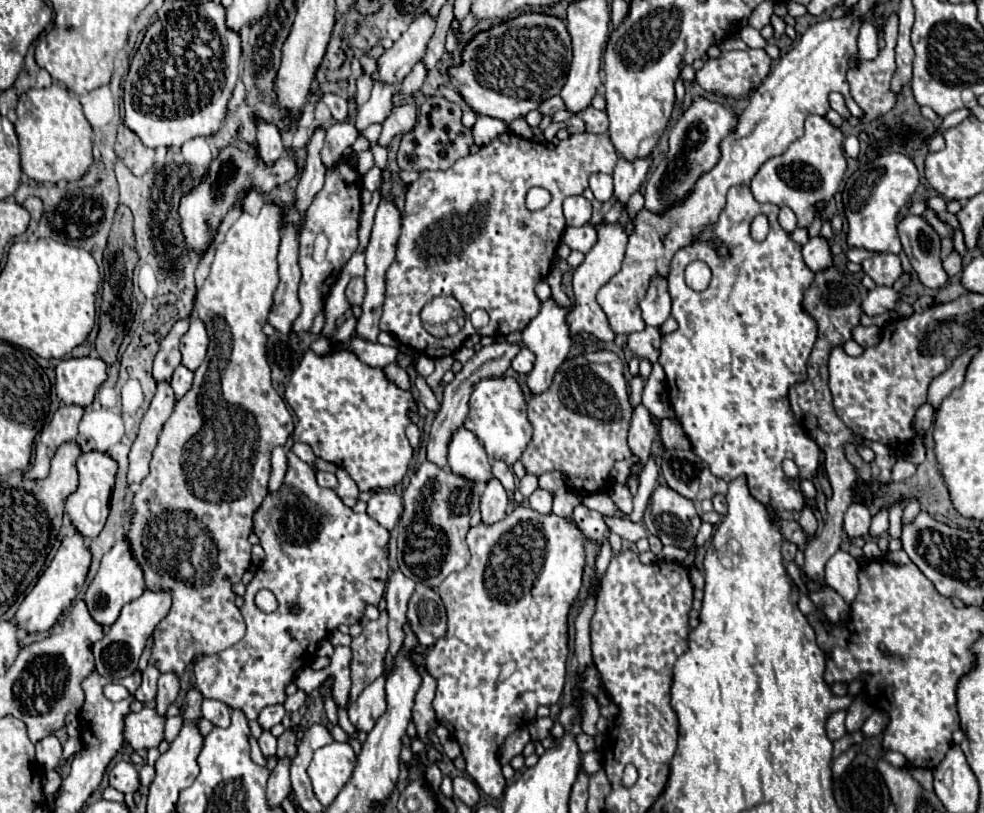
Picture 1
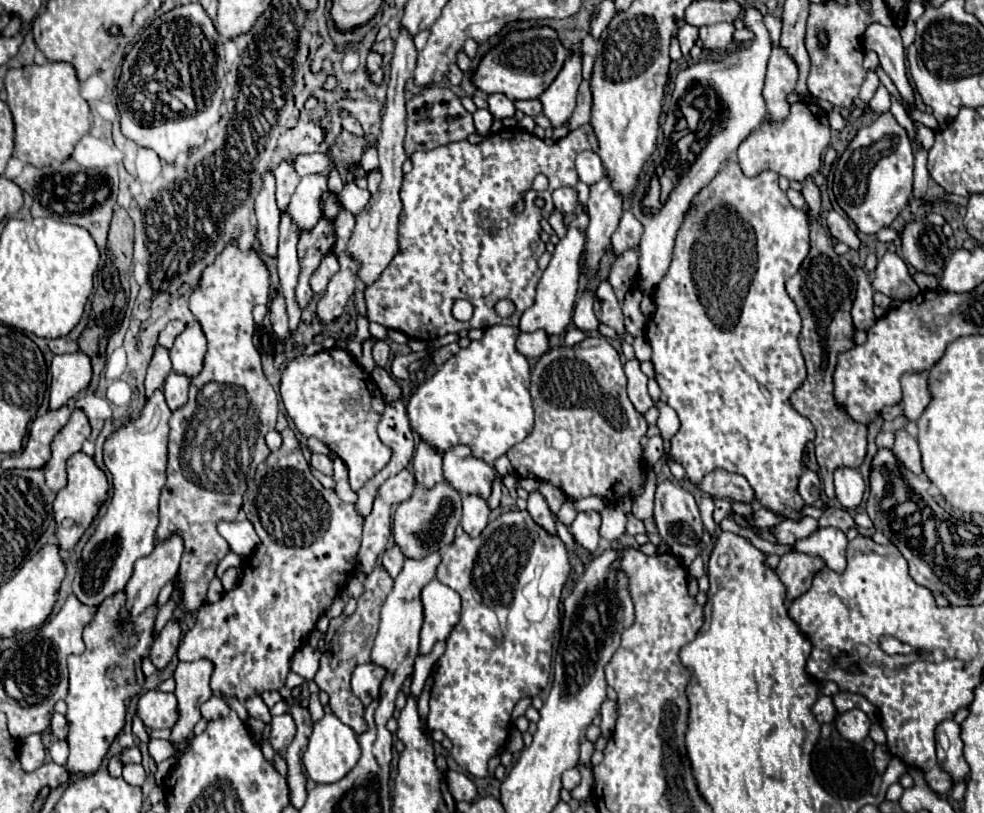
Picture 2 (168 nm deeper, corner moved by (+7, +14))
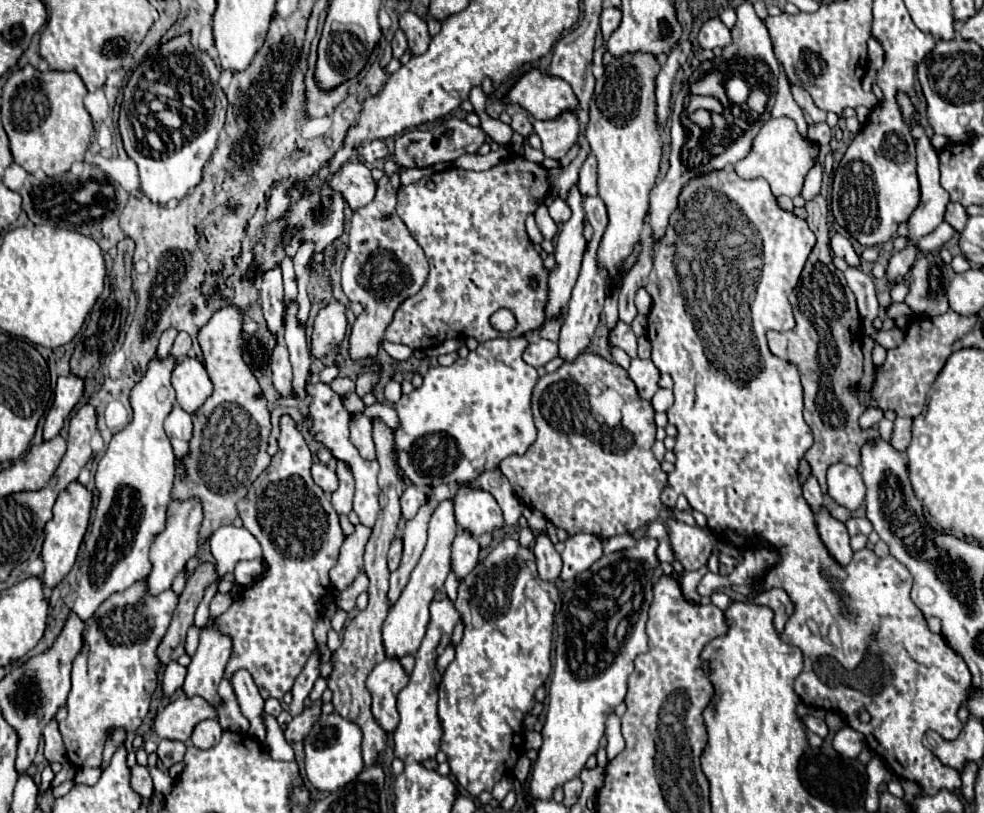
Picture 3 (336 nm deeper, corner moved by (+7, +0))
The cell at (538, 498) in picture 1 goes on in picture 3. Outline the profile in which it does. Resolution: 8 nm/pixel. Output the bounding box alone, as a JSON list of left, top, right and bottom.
[533,534,561,582]

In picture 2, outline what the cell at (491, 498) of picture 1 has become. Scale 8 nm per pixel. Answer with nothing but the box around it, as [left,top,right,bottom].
[461,496,489,536]

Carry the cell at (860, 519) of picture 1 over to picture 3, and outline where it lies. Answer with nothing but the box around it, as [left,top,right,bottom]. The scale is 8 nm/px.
[827,462,865,512]

